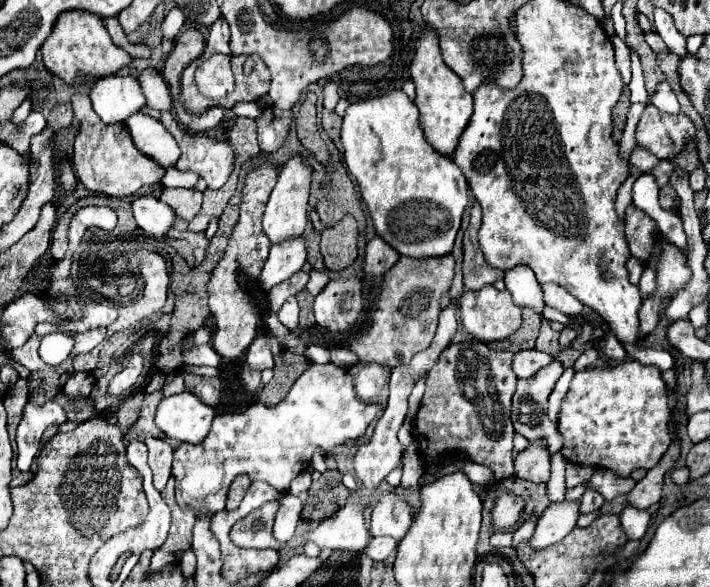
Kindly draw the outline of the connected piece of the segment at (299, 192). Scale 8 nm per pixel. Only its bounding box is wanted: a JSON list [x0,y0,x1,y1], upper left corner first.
[263,154,313,244]

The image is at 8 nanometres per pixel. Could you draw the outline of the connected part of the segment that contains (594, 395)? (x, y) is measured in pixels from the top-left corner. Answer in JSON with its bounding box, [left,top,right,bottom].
[559,360,671,476]

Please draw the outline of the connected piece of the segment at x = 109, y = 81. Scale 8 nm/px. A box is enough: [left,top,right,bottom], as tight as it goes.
[89,76,145,124]

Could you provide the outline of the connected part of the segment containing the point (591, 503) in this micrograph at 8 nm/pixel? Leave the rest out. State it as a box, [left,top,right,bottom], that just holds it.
[581,488,605,514]

